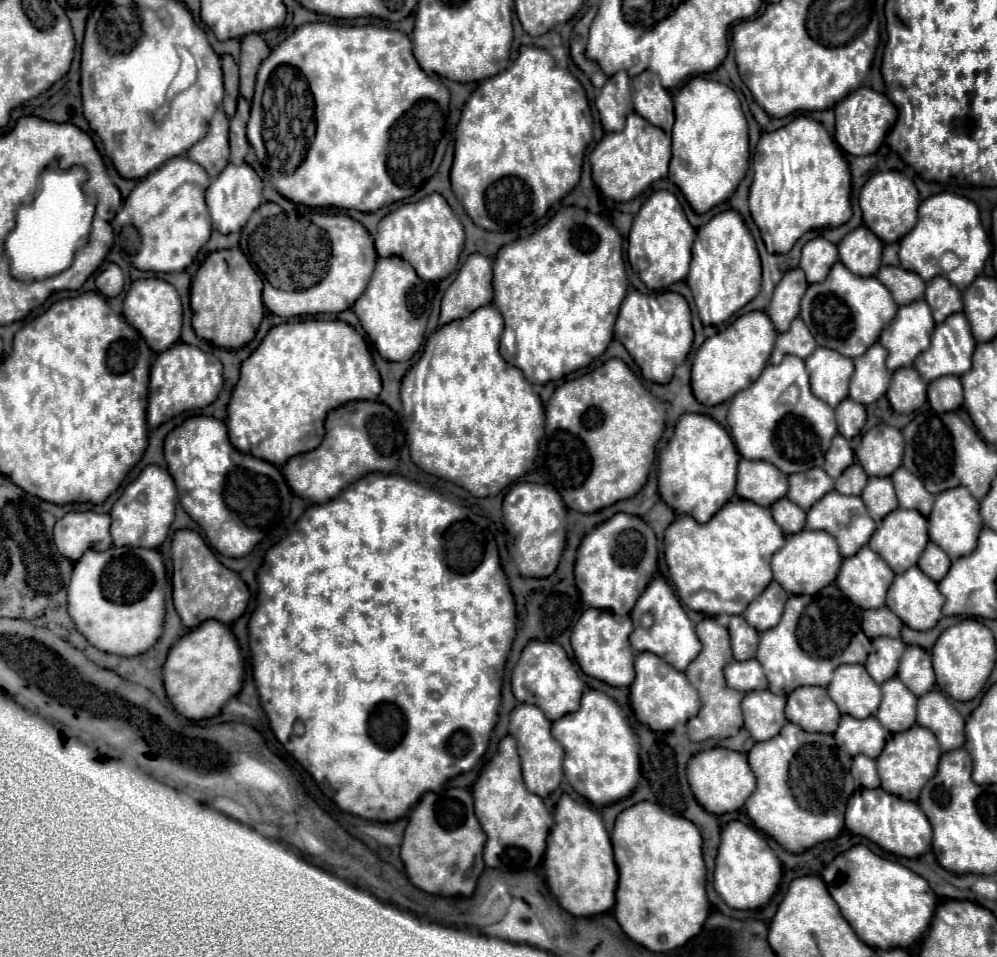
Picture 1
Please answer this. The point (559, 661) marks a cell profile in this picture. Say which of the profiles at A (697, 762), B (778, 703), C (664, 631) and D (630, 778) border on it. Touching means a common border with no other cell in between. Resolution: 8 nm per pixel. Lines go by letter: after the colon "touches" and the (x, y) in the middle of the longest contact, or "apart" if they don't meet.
A: apart
B: apart
C: apart
D: touches (572, 711)

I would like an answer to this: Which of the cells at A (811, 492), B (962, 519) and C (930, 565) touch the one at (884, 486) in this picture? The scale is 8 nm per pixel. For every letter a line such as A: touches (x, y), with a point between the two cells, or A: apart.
A: apart
B: apart
C: apart

